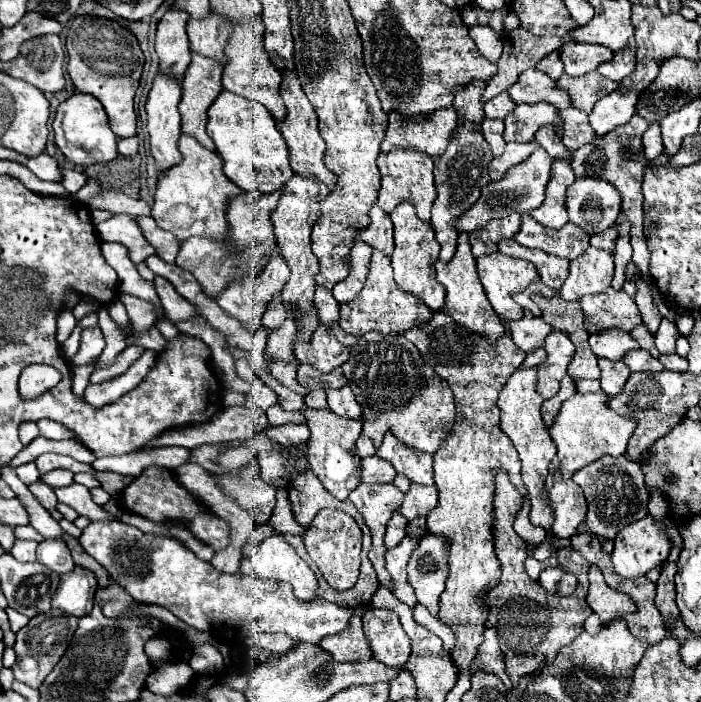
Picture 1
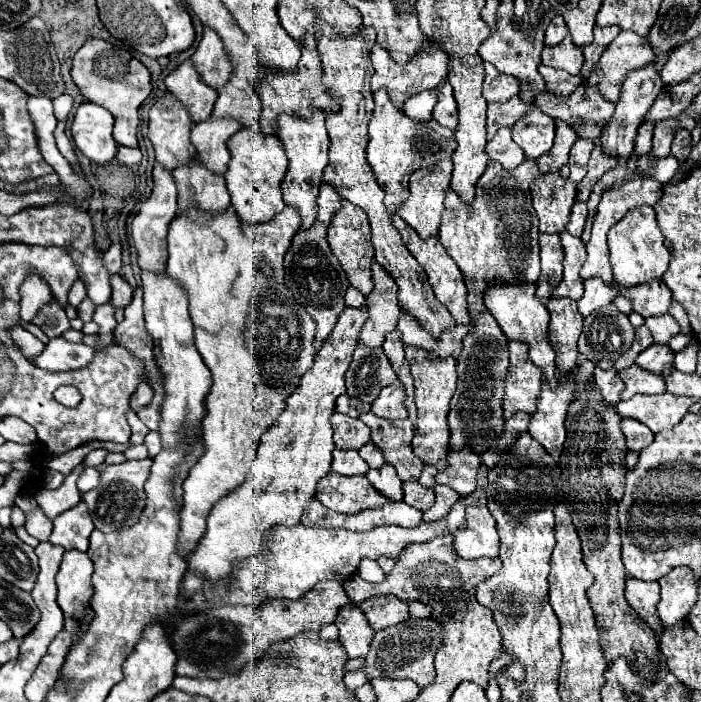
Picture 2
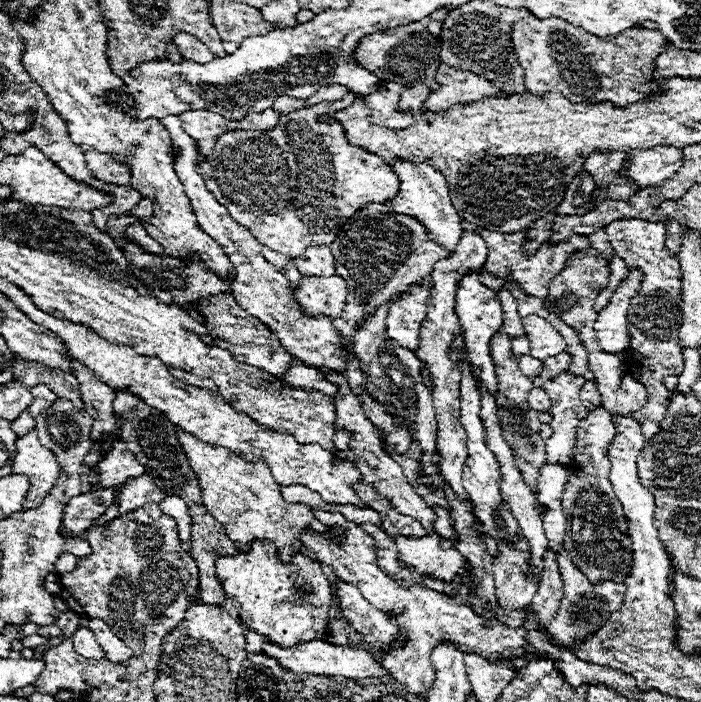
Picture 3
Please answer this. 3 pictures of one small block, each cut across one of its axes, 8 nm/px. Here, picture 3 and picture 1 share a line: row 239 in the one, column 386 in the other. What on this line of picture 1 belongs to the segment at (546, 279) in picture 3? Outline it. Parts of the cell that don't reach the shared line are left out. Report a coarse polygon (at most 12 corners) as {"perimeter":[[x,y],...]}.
{"perimeter":[[360,484],[350,502],[372,530],[368,554],[380,586],[384,568],[384,530],[402,500],[394,484]]}

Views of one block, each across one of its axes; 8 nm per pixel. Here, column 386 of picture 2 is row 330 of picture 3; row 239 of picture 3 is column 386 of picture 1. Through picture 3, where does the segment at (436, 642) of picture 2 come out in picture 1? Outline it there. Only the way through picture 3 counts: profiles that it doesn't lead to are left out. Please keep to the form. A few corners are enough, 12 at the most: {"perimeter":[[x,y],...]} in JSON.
{"perimeter":[[392,610],[362,618],[374,660],[404,666],[410,642]]}

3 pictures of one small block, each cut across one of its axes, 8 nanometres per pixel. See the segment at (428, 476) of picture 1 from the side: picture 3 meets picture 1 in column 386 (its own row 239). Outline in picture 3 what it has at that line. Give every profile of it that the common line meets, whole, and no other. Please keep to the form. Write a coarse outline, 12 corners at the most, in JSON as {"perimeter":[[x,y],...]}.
{"perimeter":[[396,162],[400,194],[388,206],[422,222],[454,252],[460,214],[444,176],[428,164]]}

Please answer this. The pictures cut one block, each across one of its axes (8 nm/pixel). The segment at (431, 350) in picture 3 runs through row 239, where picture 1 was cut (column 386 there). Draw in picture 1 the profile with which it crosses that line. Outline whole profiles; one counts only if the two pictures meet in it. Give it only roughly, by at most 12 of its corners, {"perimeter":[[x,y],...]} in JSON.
{"perimeter":[[378,456],[362,458],[362,482],[392,482],[396,470]]}

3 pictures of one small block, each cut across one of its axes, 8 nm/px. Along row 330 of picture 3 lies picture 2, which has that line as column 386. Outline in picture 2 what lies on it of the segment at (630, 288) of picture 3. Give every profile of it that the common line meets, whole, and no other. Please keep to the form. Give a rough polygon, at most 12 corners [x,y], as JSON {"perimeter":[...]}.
{"perimeter":[[370,598],[360,608],[374,630],[408,620],[408,602]]}

